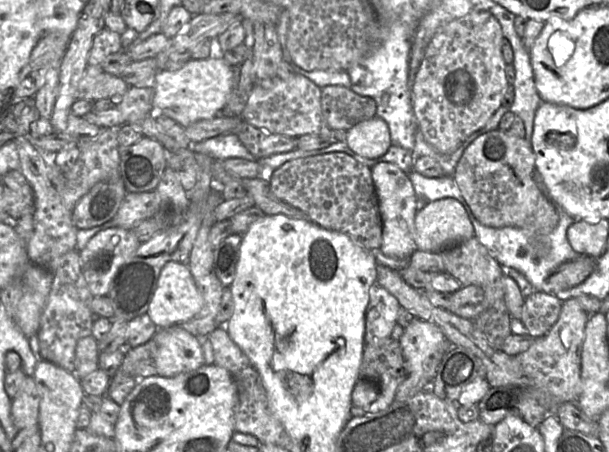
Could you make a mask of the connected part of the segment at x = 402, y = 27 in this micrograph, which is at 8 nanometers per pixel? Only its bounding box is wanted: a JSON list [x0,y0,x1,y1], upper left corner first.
[294,22,418,152]

